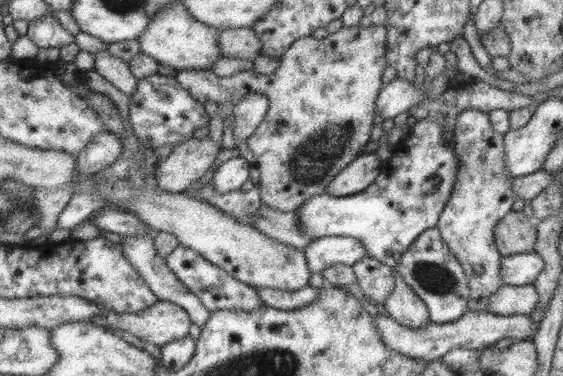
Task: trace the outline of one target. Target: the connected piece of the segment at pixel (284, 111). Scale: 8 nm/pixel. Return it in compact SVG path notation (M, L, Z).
M382 24L373 25L369 27L360 27L356 25L353 27L342 27L339 31L335 33L328 33L324 39L316 40L311 36L302 37L296 39L290 43L286 48L286 51L279 57L278 67L269 74L254 74L252 69L246 71L239 71L230 77L218 77L212 70L178 70L175 73L176 81L178 85L184 89L194 99L200 104L224 104L230 103L232 105L236 104L242 97L243 91L262 93L266 96L268 100L268 109L266 110L265 116L262 121L256 126L256 129L247 137L247 146L249 150L253 153L252 164L259 171L259 200L264 205L271 207L272 209L277 209L282 212L295 211L295 209L302 203L305 202L306 198L313 195L318 195L325 192L325 187L327 183L336 175L341 169L344 169L356 156L358 153L364 151L364 145L368 143L368 136L370 129L372 127L372 118L376 115L376 110L374 110L376 97L383 85L380 82L380 75L387 63L385 60L385 40L386 40L386 26Z

